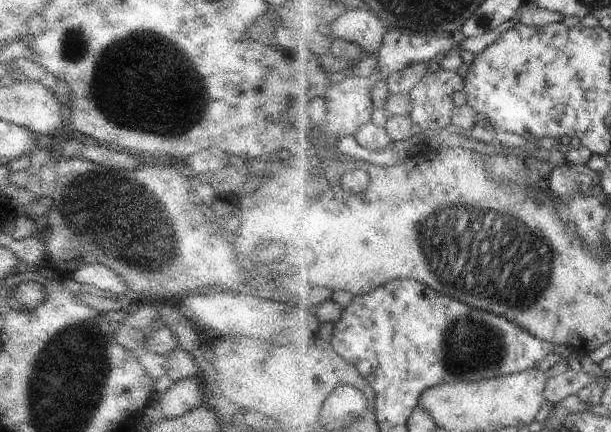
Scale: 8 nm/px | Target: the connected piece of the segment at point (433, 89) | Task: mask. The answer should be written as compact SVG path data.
M442 68L434 74L428 74L414 90L410 93L412 98L412 114L410 117L418 126L422 126L423 130L430 127L442 127L446 124L453 124L453 110L456 107L454 97L459 92L466 90L466 79L464 71Z

